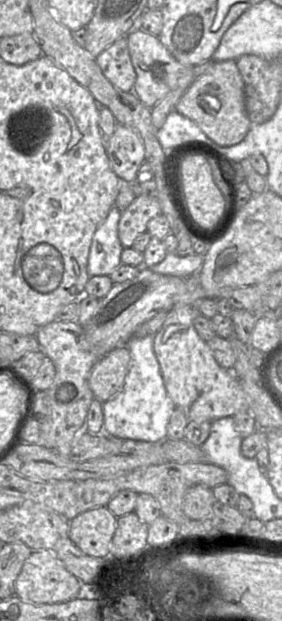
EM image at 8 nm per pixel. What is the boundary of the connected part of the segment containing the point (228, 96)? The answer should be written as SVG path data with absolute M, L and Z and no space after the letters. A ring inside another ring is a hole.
M236 60L211 61L211 66L193 81L175 106L175 111L194 121L216 144L233 146L247 135L251 121L245 103L245 86Z

